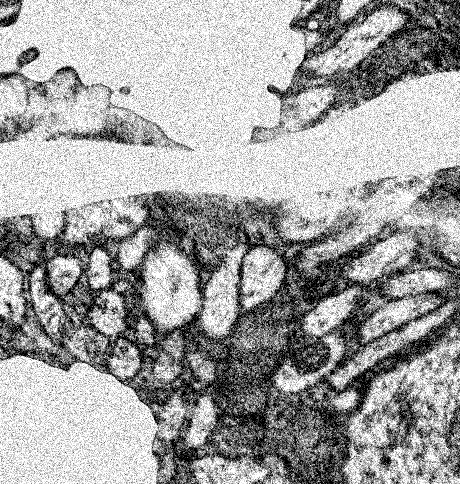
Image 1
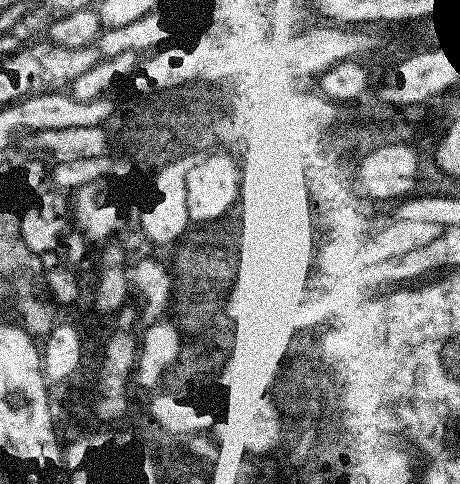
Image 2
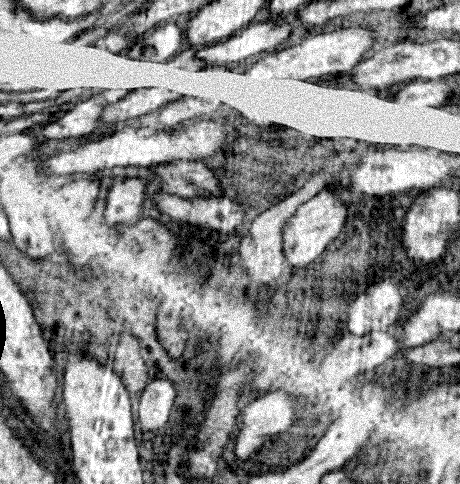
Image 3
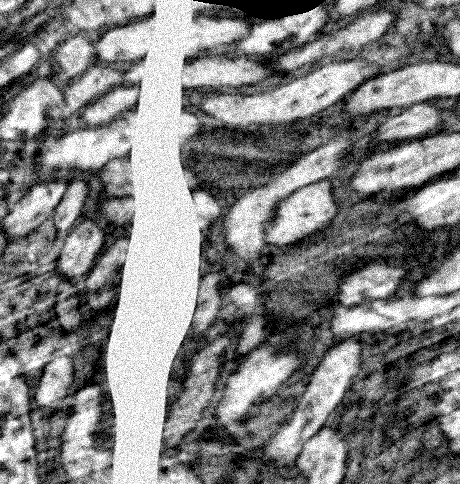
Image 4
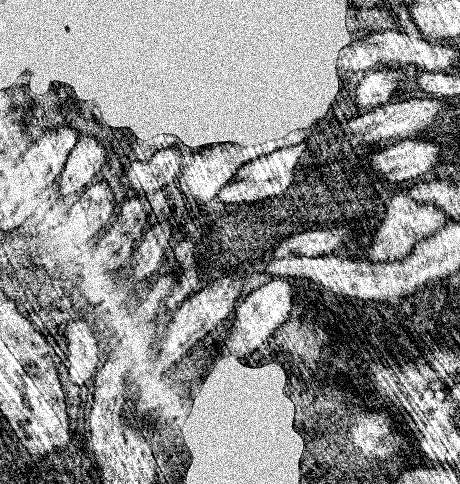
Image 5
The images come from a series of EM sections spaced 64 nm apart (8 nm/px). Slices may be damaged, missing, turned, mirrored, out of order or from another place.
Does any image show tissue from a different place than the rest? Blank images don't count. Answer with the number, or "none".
none

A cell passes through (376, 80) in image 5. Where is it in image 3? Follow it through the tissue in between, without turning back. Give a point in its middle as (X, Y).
(414, 99)

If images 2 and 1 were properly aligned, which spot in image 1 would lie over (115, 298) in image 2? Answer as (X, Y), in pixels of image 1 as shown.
(180, 369)

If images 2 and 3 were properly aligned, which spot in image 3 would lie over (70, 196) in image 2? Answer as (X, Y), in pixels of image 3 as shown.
(166, 233)

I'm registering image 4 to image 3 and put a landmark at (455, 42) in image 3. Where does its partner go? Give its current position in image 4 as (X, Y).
(424, 70)

